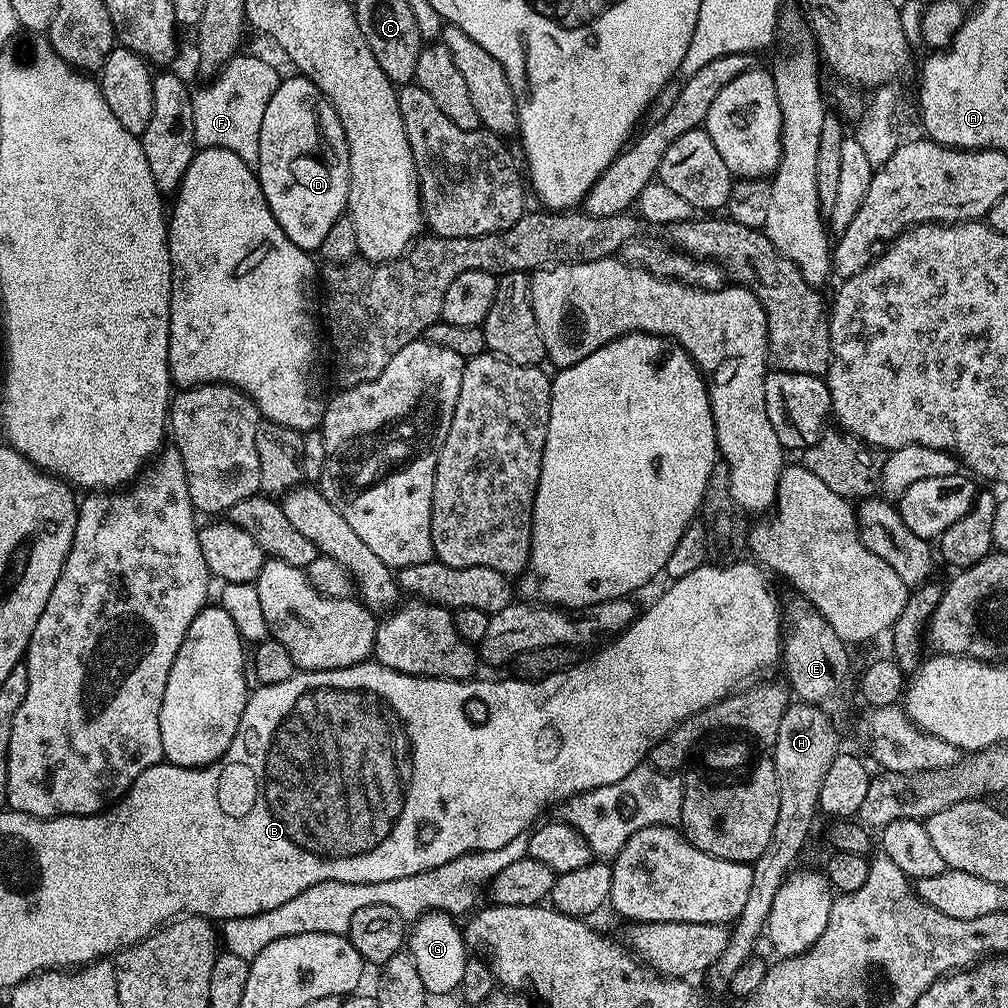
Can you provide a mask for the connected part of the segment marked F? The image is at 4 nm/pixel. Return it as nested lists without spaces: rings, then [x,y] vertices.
[[[237,54],[215,73],[214,78],[205,88],[195,89],[192,92],[192,109],[194,110],[194,138],[200,148],[225,148],[234,154],[238,154],[238,158],[242,158],[242,162],[255,165],[258,162],[258,142],[262,134],[262,114],[266,114],[266,106],[270,102],[270,98],[274,94],[274,90],[278,90],[281,73],[276,73],[276,68],[268,60],[263,60],[260,56],[243,56]]]

